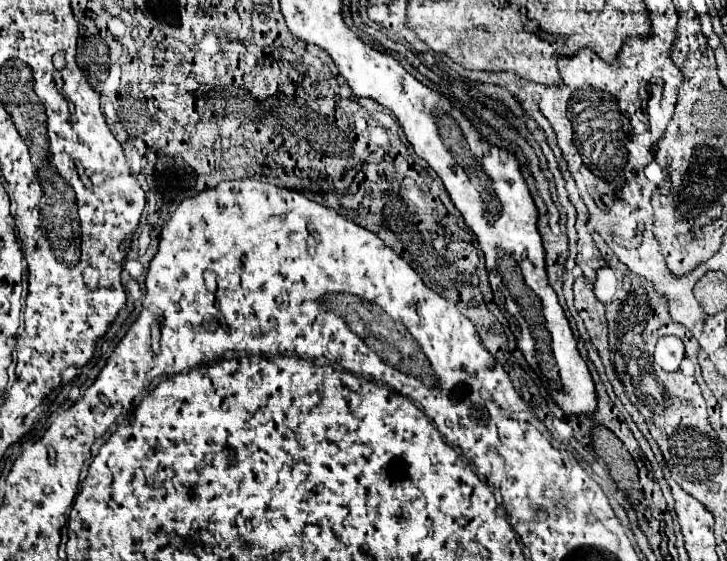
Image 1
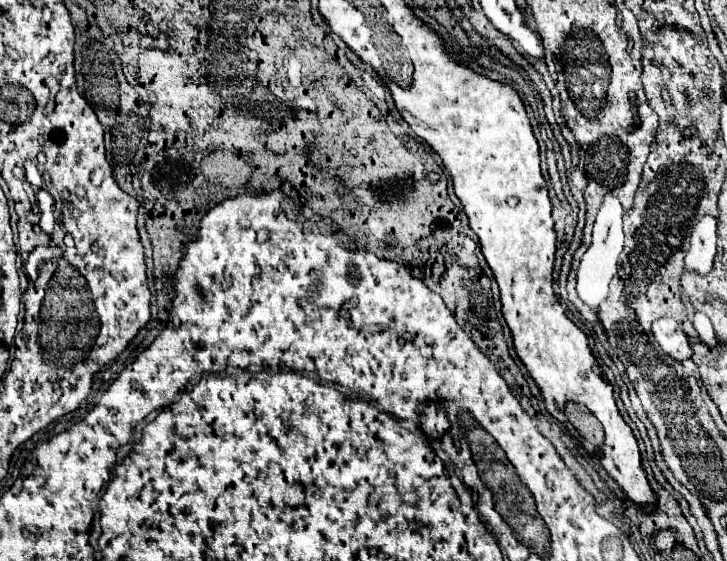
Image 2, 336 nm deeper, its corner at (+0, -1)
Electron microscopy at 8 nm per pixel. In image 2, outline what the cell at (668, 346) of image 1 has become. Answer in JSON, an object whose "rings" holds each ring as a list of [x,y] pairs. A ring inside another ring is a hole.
{"rings":[[[658,319],[652,323],[652,333],[662,347],[662,351],[676,361],[684,361],[692,357],[692,347],[686,337],[686,333],[680,329],[680,325],[674,319]]]}

